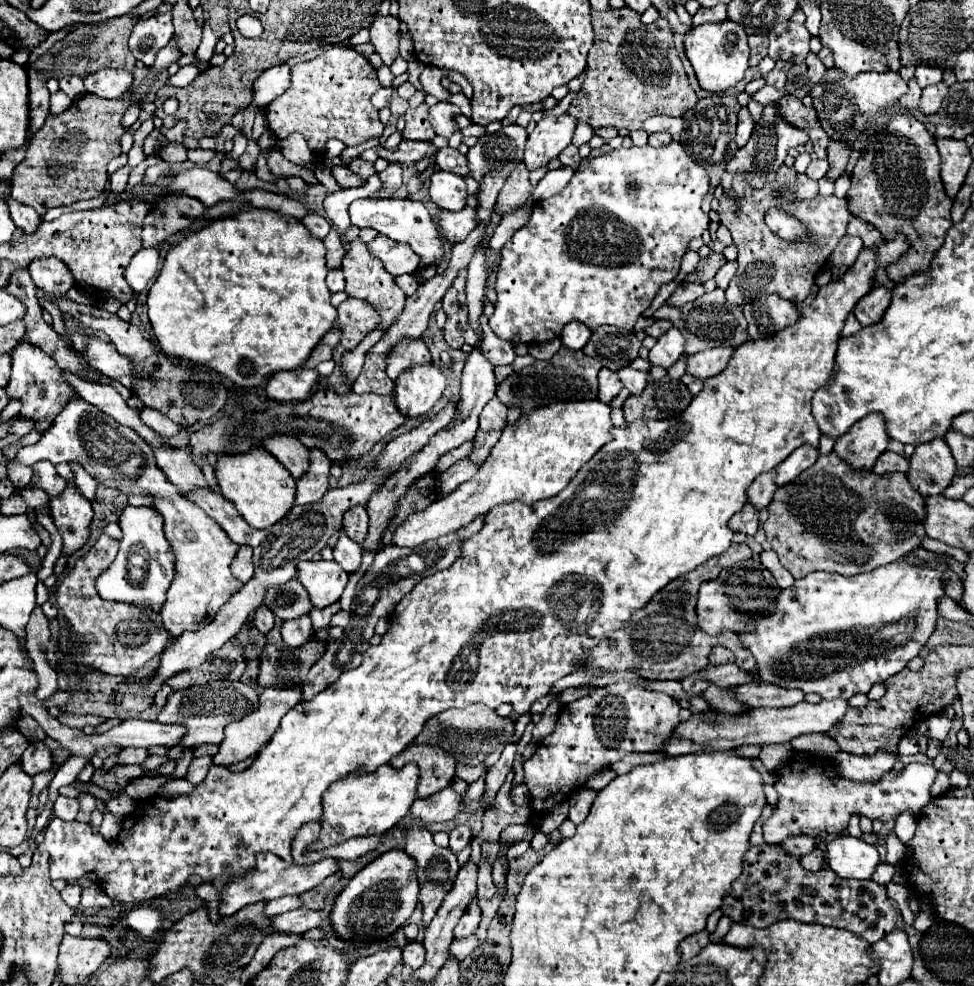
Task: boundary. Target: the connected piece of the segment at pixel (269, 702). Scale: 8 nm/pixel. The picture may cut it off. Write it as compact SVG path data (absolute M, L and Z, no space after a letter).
M264 689L260 693L260 707L252 713L248 713L246 717L232 721L226 725L224 729L224 741L220 743L220 751L212 757L212 761L216 765L230 765L236 761L244 761L254 757L276 733L276 729L280 727L280 719L302 699L300 689Z

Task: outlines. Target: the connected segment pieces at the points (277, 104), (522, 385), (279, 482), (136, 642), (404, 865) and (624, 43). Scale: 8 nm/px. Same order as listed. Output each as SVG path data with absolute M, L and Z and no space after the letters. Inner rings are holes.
M334 45L316 59L296 63L290 75L290 87L264 109L268 129L276 137L282 139L298 131L318 155L324 151L324 143L332 137L346 145L360 145L368 139L382 137L384 125L376 107L370 103L370 97L380 89L380 83L376 69L358 51L348 45Z
M560 347L560 351L546 361L536 361L522 371L510 373L504 381L498 383L498 399L508 409L518 409L522 415L530 415L538 407L558 403L558 401L582 401L598 397L598 371L600 363L582 351L572 351L568 347Z
M266 449L250 451L248 455L232 455L232 459L220 459L220 463L216 463L216 477L220 493L232 501L244 521L256 529L268 529L278 523L292 509L296 499L296 481Z
M100 535L96 545L76 561L72 573L56 589L56 605L64 611L72 629L80 635L80 647L76 649L76 663L92 665L110 675L134 675L142 669L152 657L160 655L168 647L168 631L160 615L152 609L106 601L96 591L96 579L104 573L118 553L118 541L108 535Z
M394 849L380 855L358 871L338 895L332 909L332 925L336 935L354 941L374 941L392 935L412 915L418 903L418 891L416 863L404 849Z
M622 7L622 9L608 9L604 13L592 11L592 27L594 27L594 45L588 51L588 77L578 91L574 105L568 111L576 115L578 121L588 123L596 129L602 127L616 127L616 129L642 129L642 123L652 115L672 115L682 117L686 111L696 107L698 97L688 83L686 71L674 47L674 33L664 17L656 19L650 25L640 21L640 13Z

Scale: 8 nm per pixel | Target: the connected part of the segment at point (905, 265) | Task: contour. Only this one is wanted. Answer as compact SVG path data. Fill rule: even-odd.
M900 113L884 123L880 137L868 145L866 153L856 163L846 199L850 213L878 227L884 239L894 239L896 235L908 239L908 251L886 267L894 283L902 283L906 277L930 269L932 257L944 243L944 235L952 225L952 199L948 199L942 187L936 141L916 117Z

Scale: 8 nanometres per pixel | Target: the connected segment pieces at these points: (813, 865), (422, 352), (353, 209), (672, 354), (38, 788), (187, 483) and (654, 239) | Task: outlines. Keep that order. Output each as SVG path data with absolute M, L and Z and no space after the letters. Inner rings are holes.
M816 847L812 853L800 857L800 863L802 863L804 869L808 869L808 871L820 871L822 865L826 863L826 859L824 859L824 851L820 851L820 849Z
M416 339L414 343L400 343L400 347L396 347L392 355L388 355L388 377L392 381L398 381L402 371L426 363L432 363L432 357L422 339Z
M358 199L348 207L352 225L356 227L372 227L378 233L384 233L396 241L404 241L412 247L414 253L420 255L422 265L436 265L442 255L442 239L440 239L440 231L438 227L432 223L432 217L428 215L428 209L424 207L424 203L414 201L414 199Z
M672 327L662 337L658 337L656 345L650 349L650 363L668 369L678 361L682 353L684 353L684 337L676 327Z
M54 757L52 758L52 760L53 760L52 771L47 771L46 773L40 773L33 777L34 784L31 790L32 796L38 796L44 788L48 787L50 781L53 779L58 769L58 765L56 765Z
M152 447L158 467L164 471L164 475L180 489L190 491L194 487L208 487L202 469L192 463L192 457L188 455L186 447Z
M672 141L670 145L664 145L664 147L650 147L650 145L644 145L644 147L630 147L630 149L614 149L612 153L608 155L602 155L602 157L596 157L596 159L582 159L574 177L570 179L568 187L550 197L550 199L544 199L544 201L536 201L534 207L532 207L532 215L528 219L528 223L524 227L520 227L512 239L502 247L502 261L500 261L500 267L498 267L498 281L496 281L496 295L498 295L498 305L494 309L494 315L490 317L490 327L492 331L510 341L510 343L526 343L526 345L534 345L534 343L544 343L544 341L550 341L554 337L560 337L562 329L566 323L570 321L582 321L586 327L590 327L592 331L600 325L614 325L614 327L620 327L620 329L626 329L626 331L632 331L634 327L634 321L650 307L650 301L654 299L656 291L660 289L662 283L670 283L676 279L678 271L680 271L680 261L682 261L682 255L688 251L688 243L690 239L694 237L700 237L704 233L704 229L708 229L708 223L710 223L710 217L700 209L702 205L702 199L706 197L710 189L710 181L708 181L708 173L702 165L694 163L684 147L678 143L678 141Z

